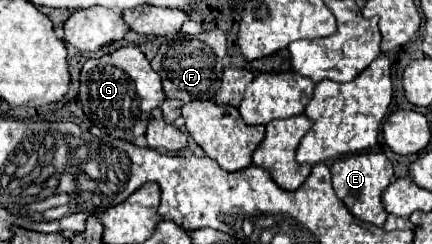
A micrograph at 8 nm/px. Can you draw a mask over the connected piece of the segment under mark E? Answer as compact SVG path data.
M362 152L362 154L344 156L344 158L338 158L332 164L330 170L332 170L334 192L346 204L350 214L356 216L362 222L382 226L388 214L386 214L386 210L380 202L380 194L390 184L390 178L394 174L392 162L386 158L386 154L382 154L382 152Z

